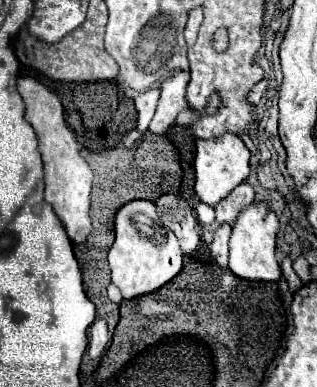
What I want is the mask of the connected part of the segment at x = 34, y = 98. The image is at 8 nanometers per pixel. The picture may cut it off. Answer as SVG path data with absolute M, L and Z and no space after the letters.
M23 76L17 80L17 90L25 102L25 120L33 126L39 142L39 152L45 164L45 200L53 206L55 214L65 224L65 230L73 242L83 242L91 230L91 192L93 170L80 154L79 144L71 134L63 118L63 106L57 94L47 90L41 82Z

